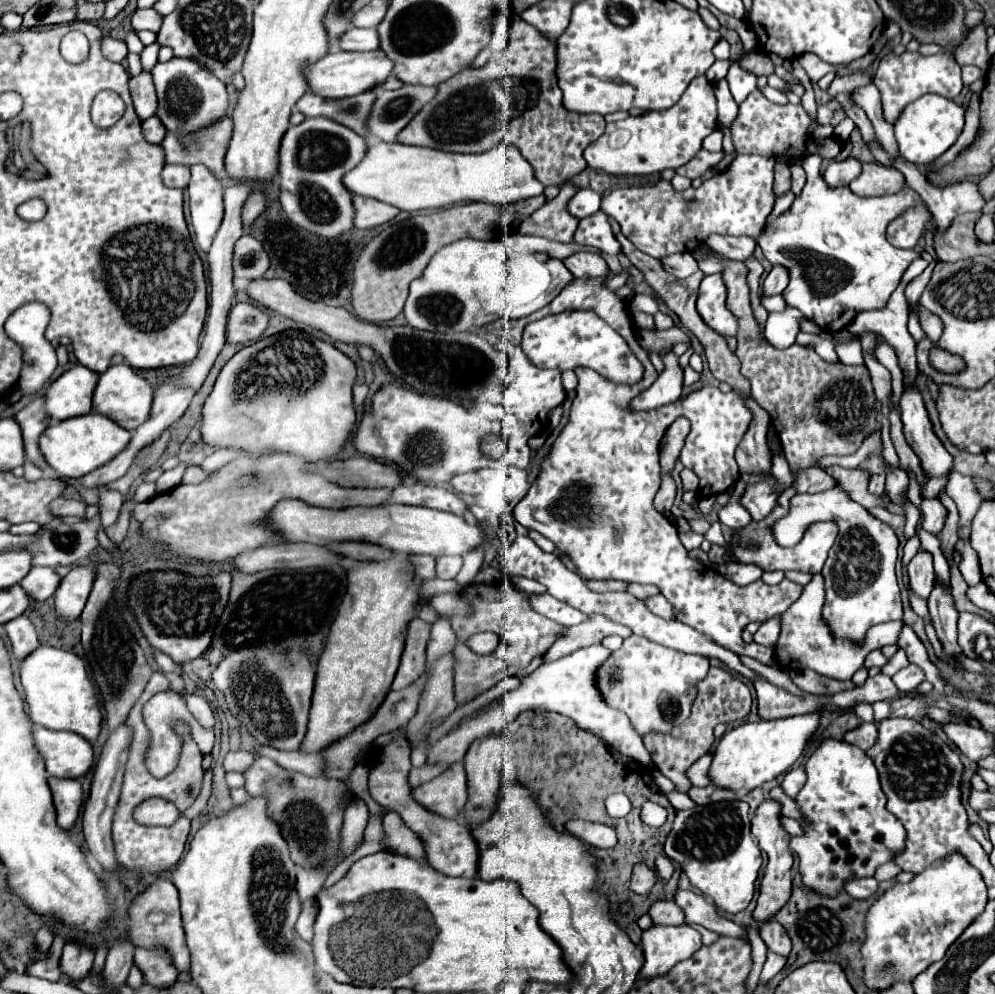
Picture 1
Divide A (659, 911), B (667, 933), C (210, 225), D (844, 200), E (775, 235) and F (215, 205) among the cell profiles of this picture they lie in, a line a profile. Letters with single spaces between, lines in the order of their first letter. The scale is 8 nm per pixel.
A
B
C F
D E

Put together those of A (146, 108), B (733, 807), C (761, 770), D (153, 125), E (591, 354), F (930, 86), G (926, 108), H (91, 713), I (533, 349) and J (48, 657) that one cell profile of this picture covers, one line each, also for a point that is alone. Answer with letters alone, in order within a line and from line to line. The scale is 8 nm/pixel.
A
B
C
D
E I
F
G
H J

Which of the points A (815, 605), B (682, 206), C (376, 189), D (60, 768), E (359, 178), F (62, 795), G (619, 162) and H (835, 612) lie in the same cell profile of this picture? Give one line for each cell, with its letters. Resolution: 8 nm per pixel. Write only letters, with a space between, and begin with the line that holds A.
A
B
C E
D
F
G
H

